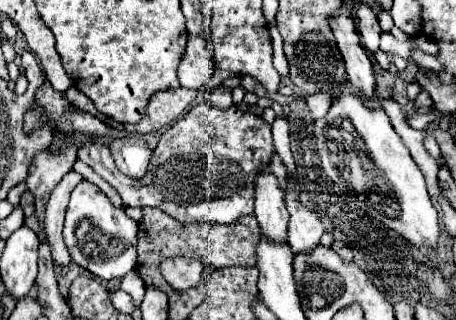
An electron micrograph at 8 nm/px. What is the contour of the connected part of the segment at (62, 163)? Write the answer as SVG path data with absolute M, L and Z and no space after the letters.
M69 146L59 154L51 154L49 150L45 150L31 164L27 186L29 186L29 192L35 196L35 212L41 228L45 226L43 216L45 216L49 194L61 182L63 174L73 168L75 160L77 160L77 148Z

